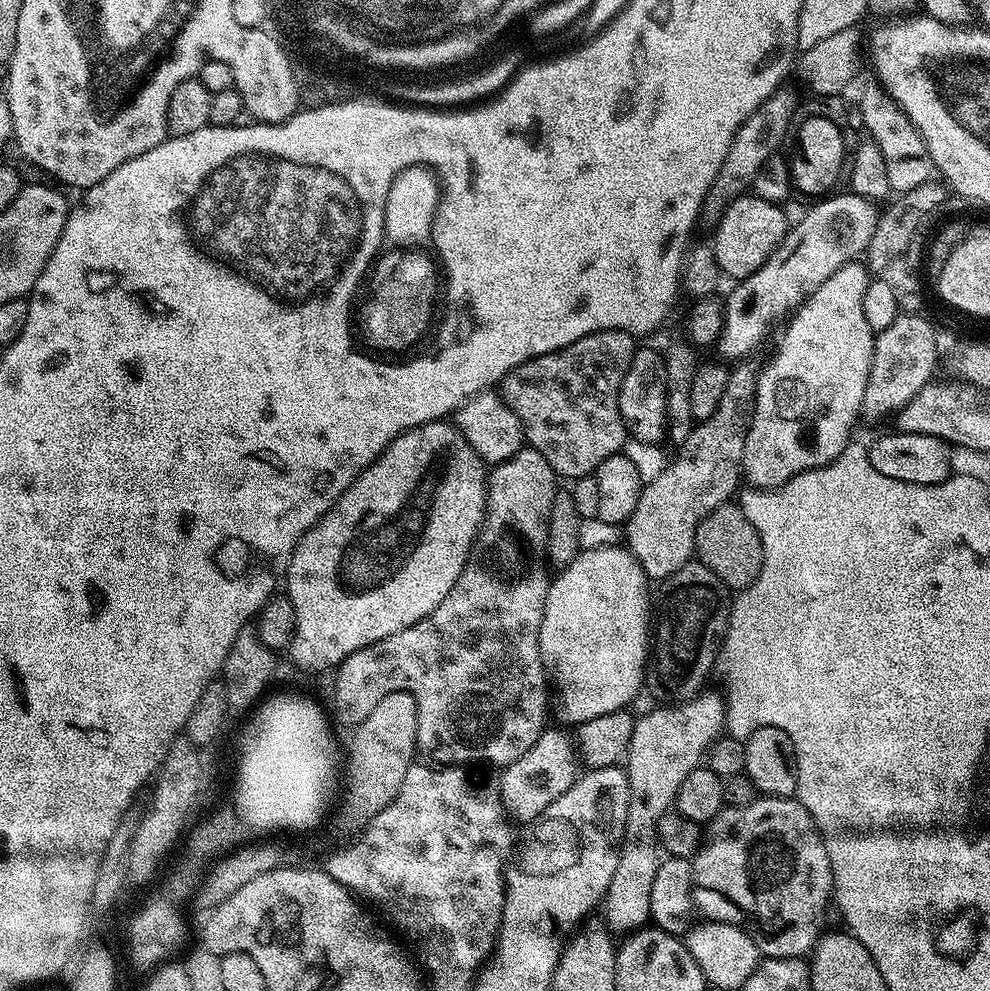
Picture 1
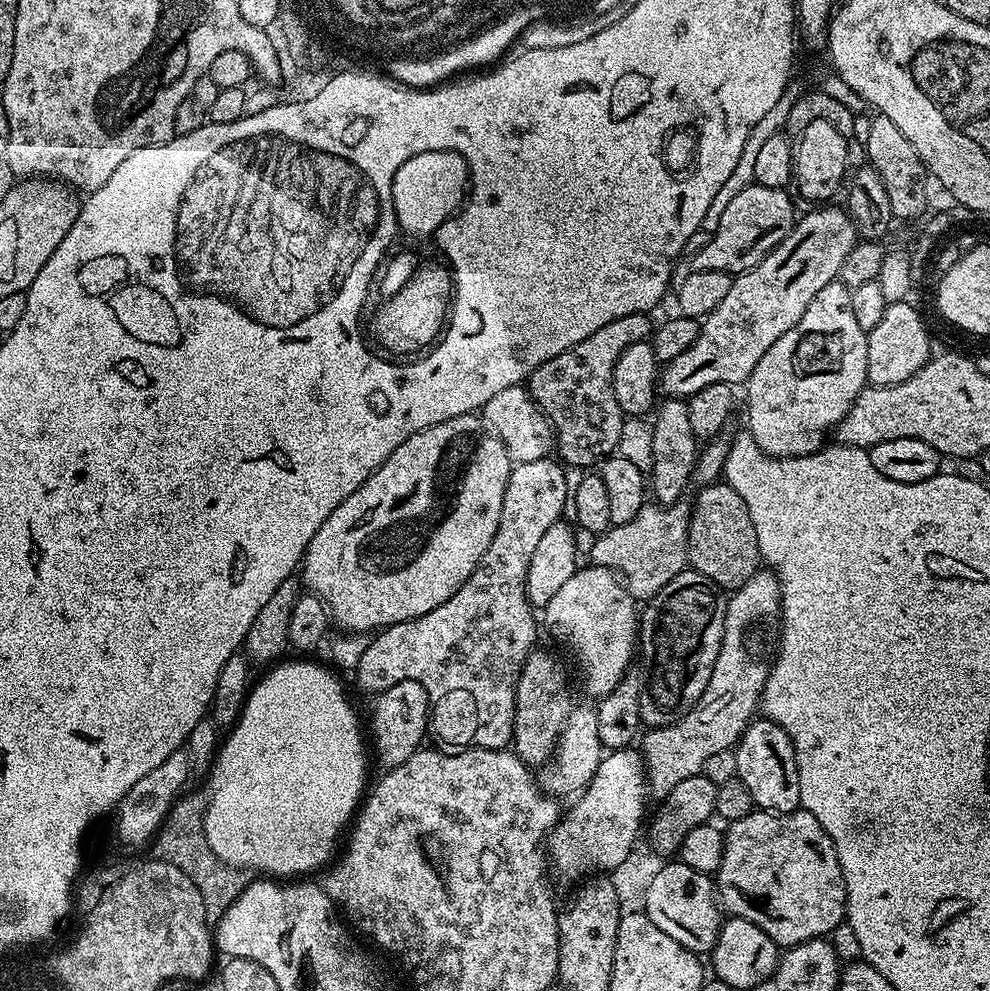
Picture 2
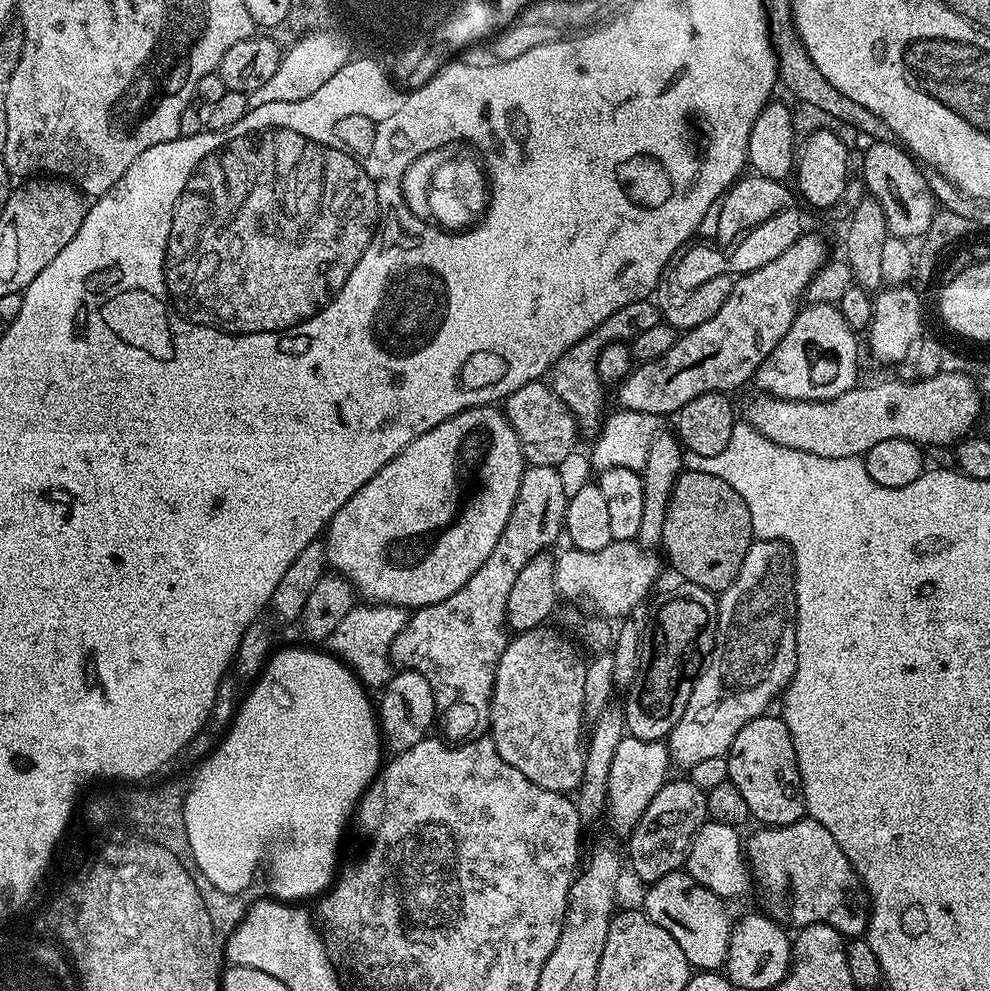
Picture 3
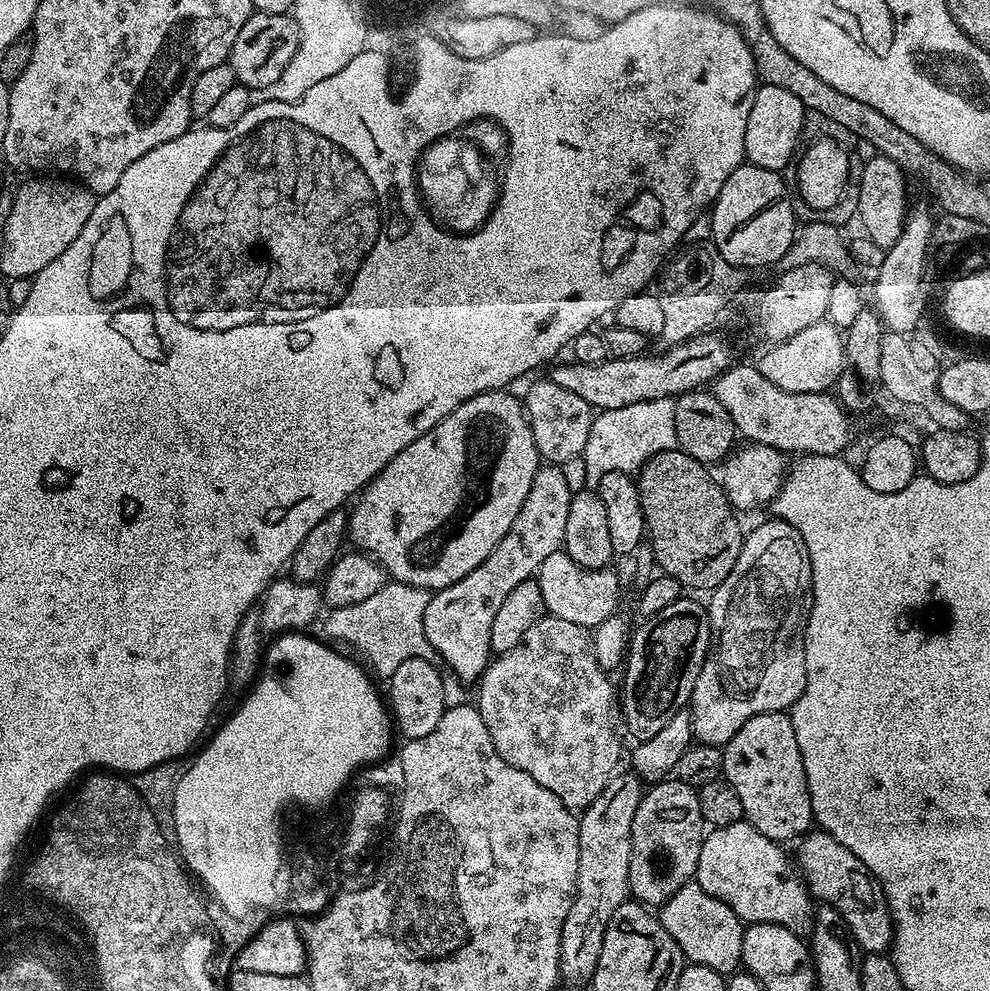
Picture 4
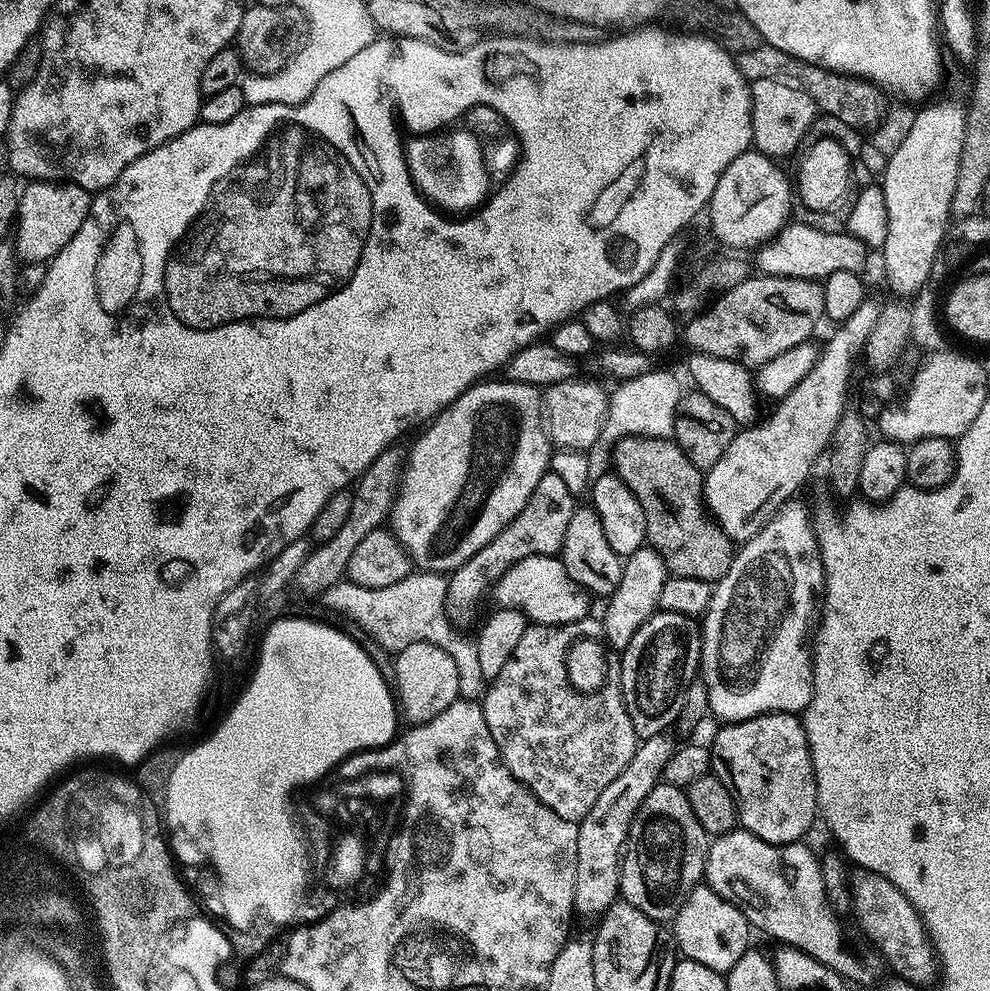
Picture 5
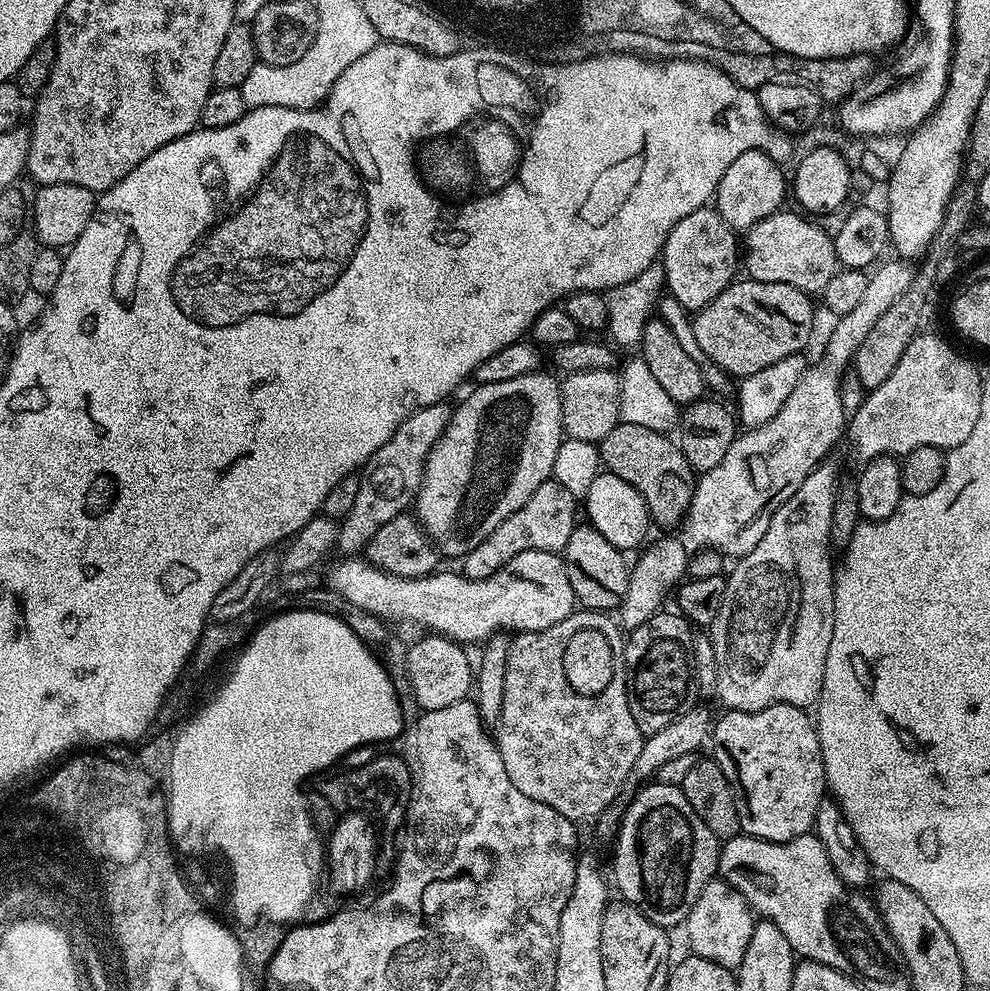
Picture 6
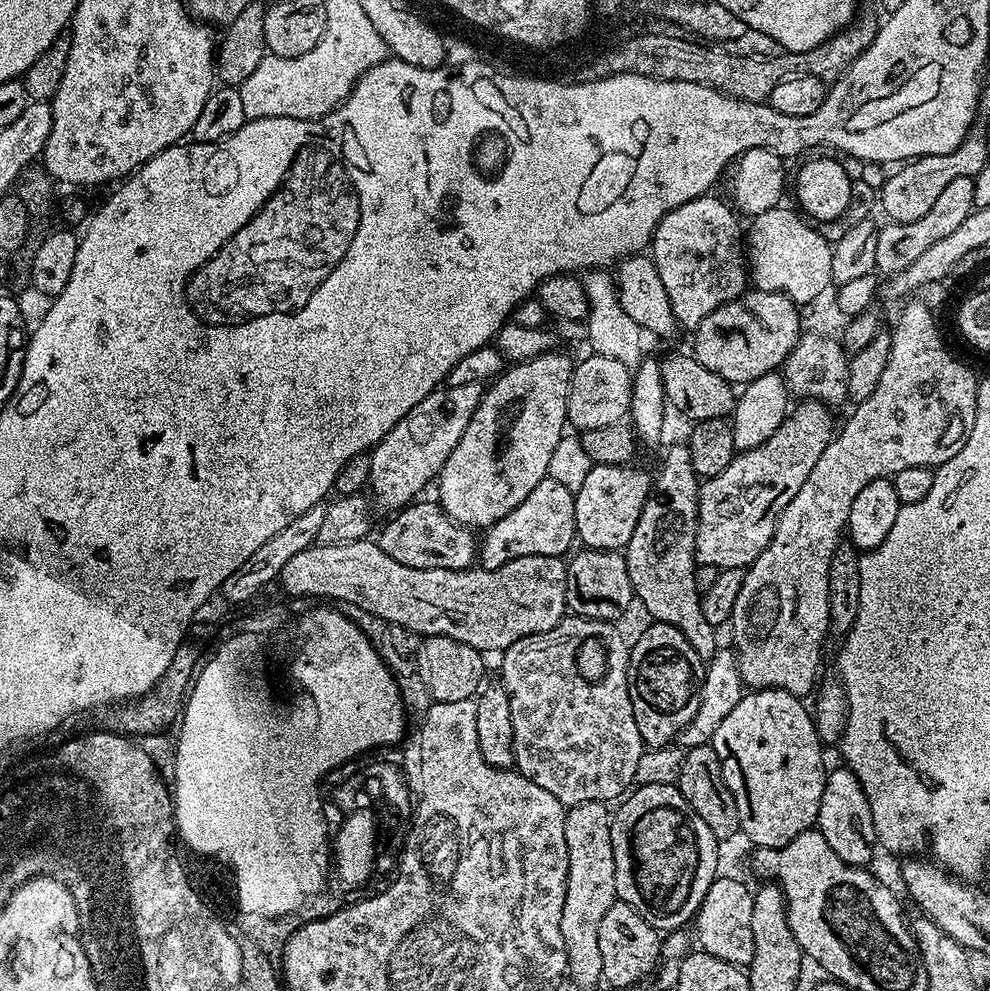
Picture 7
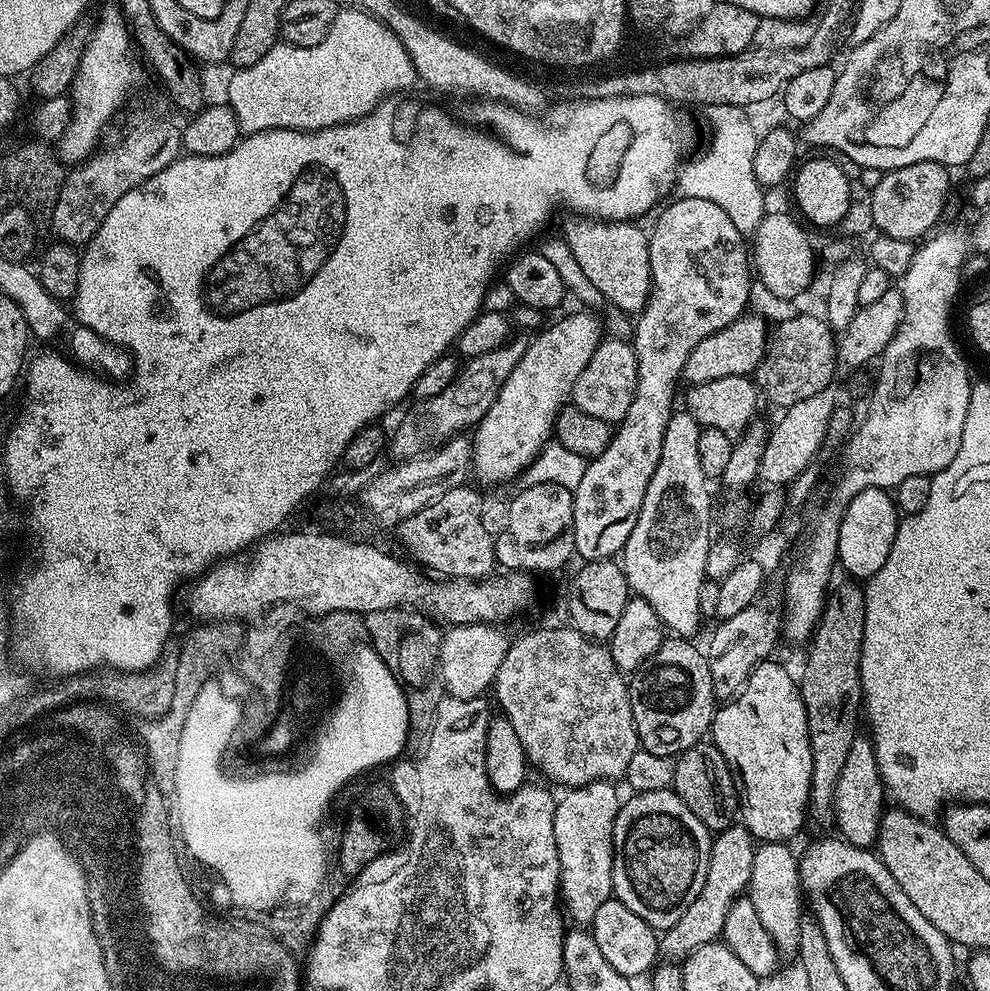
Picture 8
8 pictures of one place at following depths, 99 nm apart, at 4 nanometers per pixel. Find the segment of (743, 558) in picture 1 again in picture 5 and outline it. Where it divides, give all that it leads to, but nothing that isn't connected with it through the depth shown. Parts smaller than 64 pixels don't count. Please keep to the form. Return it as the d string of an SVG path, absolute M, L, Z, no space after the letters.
M625 438L614 447L614 472L622 478L622 482L626 482L626 486L630 486L630 490L634 490L634 498L638 498L642 514L646 514L647 543L661 556L671 575L709 582L724 577L732 565L734 541L712 519L704 502L705 473L693 466L690 458L686 458L686 454L676 445L675 439Z

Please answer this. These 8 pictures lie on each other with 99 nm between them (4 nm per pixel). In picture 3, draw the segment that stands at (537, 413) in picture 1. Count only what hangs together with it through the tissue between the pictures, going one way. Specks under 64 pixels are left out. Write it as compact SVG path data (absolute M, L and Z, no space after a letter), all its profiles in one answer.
M651 299L630 302L630 306L622 306L622 310L614 310L606 322L602 322L596 327L593 335L582 338L562 358L558 358L550 369L550 387L558 398L572 411L572 417L576 419L577 429L581 433L590 432L596 434L601 429L601 423L605 419L606 409L604 410L605 385L600 383L598 378L598 354L607 344L617 342L630 342L638 334L652 329L662 323L660 309Z

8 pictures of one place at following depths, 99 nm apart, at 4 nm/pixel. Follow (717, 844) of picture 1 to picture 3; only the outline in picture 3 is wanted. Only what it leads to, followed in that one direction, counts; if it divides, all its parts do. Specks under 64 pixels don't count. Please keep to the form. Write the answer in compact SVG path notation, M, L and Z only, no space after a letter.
M801 818L786 826L760 826L755 830L746 840L746 859L753 881L758 888L760 884L767 915L796 924L797 929L808 924L829 924L845 938L860 938L867 933L870 901L862 894L860 875L826 826Z

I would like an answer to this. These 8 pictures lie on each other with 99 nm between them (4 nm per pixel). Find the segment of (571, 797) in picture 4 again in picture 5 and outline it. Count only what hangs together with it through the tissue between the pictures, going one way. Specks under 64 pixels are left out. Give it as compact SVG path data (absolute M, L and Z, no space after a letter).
M592 619L575 620L573 624L529 623L526 634L522 634L518 646L514 646L514 654L510 654L510 662L498 670L482 699L486 726L490 726L490 734L512 777L521 780L558 818L577 822L590 814L590 806L594 806L598 794L626 770L626 762L634 758L638 743L622 698L619 665L599 666L593 692L584 692L583 682L572 673L571 660L576 651L583 644L596 646L604 640L601 621Z

